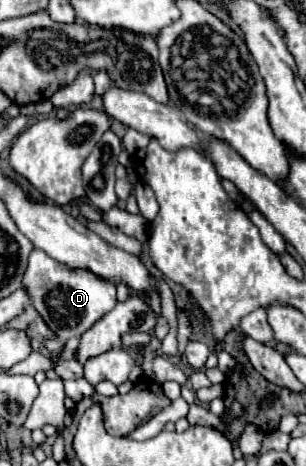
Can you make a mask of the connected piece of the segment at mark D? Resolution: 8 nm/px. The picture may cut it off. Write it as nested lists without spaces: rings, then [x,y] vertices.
[[[33,249],[29,255],[29,265],[23,277],[23,289],[29,293],[31,305],[43,317],[47,327],[61,341],[83,335],[99,317],[103,317],[103,313],[111,311],[117,303],[115,283],[91,273],[89,269],[71,269],[51,259],[41,249]]]

